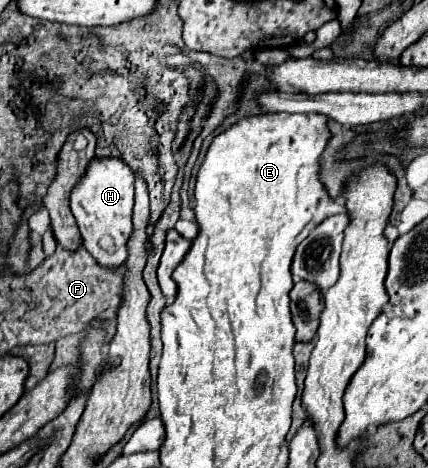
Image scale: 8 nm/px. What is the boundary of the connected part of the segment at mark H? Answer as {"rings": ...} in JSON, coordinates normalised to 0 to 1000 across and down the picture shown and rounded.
{"rings":[[[217,338],[199,376],[166,410],[166,453],[180,470],[194,526],[208,543],[241,564],[241,573],[278,573],[292,564],[301,538],[297,517],[311,500],[311,432],[315,432],[315,376],[306,359],[278,338]]]}

